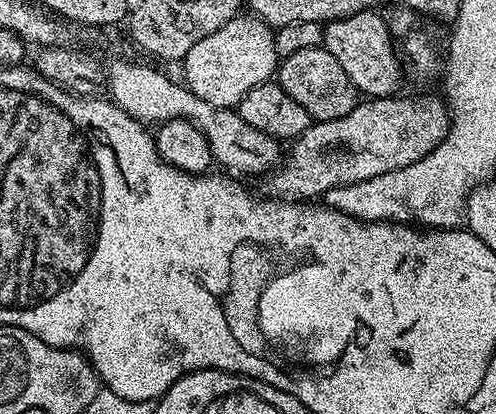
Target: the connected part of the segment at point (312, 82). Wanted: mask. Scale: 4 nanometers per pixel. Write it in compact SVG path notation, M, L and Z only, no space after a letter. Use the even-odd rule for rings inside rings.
M323 46L297 50L291 56L279 62L276 81L297 101L314 121L332 121L336 117L344 117L352 113L352 109L360 102L360 92L348 81L348 73L344 73L336 62L336 57L328 53Z

